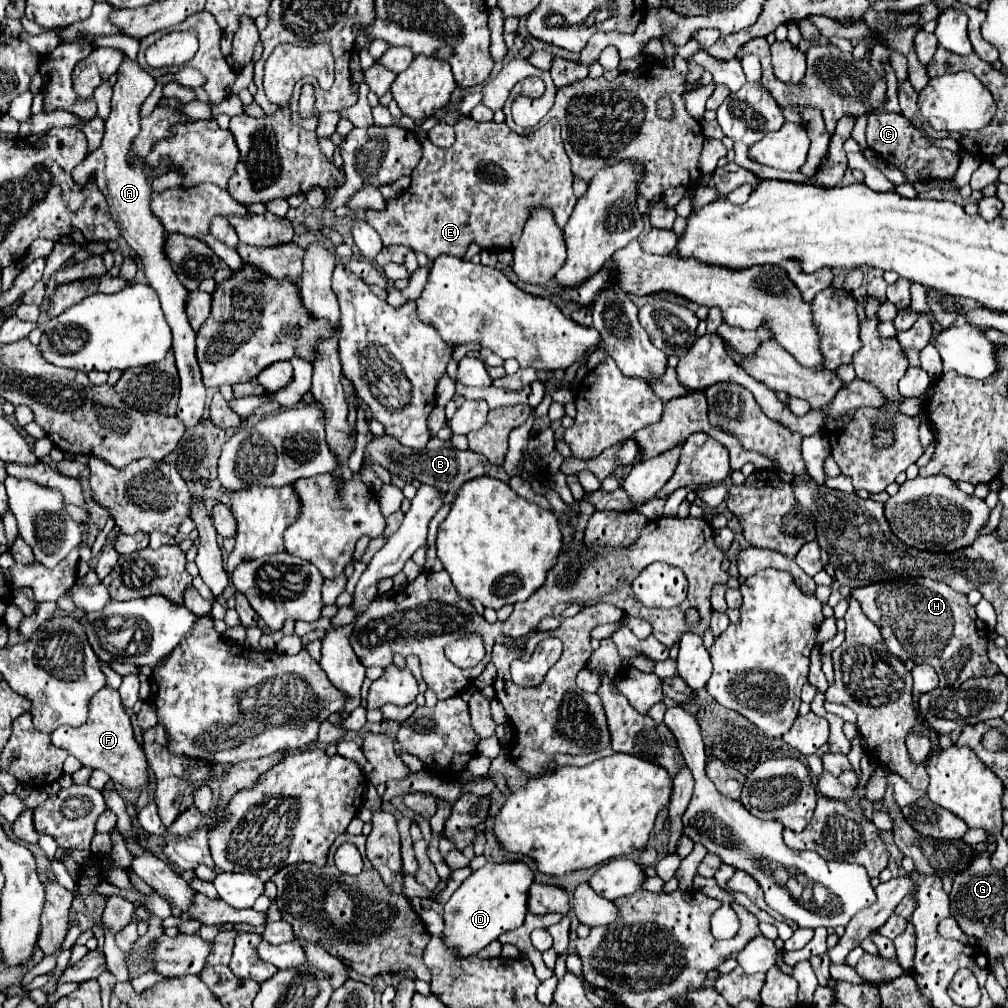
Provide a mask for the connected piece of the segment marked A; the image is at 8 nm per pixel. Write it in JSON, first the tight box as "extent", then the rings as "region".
{"extent":[72,60,206,428],"region":[[[124,60],[124,64],[120,66],[120,76],[118,82],[114,84],[114,96],[112,96],[112,112],[110,116],[104,120],[106,132],[102,138],[102,144],[98,150],[94,150],[80,166],[76,166],[72,170],[72,178],[76,178],[76,182],[84,184],[88,180],[88,174],[98,174],[98,188],[102,190],[102,194],[108,200],[110,206],[110,214],[114,218],[114,222],[120,226],[122,238],[136,250],[136,254],[140,256],[142,264],[144,264],[144,272],[148,278],[148,284],[156,290],[166,322],[172,330],[172,350],[176,354],[176,366],[178,366],[178,376],[180,376],[180,400],[178,400],[178,412],[176,416],[184,422],[186,428],[192,428],[204,414],[204,406],[206,406],[206,388],[202,384],[202,376],[200,376],[200,366],[196,362],[196,332],[190,328],[188,324],[188,316],[186,316],[186,296],[188,290],[184,286],[180,286],[180,280],[176,278],[170,260],[164,256],[164,228],[158,222],[158,218],[154,218],[152,210],[150,210],[150,192],[152,186],[142,170],[142,166],[134,164],[130,166],[128,160],[128,152],[132,146],[132,138],[140,132],[140,106],[142,102],[150,96],[150,92],[154,90],[156,82],[154,78],[144,72],[138,62],[132,60]]]}

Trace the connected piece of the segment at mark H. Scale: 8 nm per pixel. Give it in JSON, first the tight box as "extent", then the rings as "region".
{"extent":[850,578,998,686],"region":[[[896,578],[892,582],[878,582],[862,588],[854,588],[850,592],[864,610],[864,614],[880,628],[880,634],[892,654],[900,660],[912,660],[916,664],[930,664],[938,672],[938,686],[960,686],[974,676],[994,676],[998,666],[988,658],[988,626],[976,616],[974,606],[968,604],[966,596],[952,590],[944,582],[936,582],[930,578]]]}

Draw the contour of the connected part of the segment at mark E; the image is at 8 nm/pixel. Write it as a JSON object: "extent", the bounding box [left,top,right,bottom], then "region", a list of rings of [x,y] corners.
{"extent":[366,118,576,260],"region":[[[462,118],[454,128],[456,142],[450,148],[438,148],[430,140],[422,144],[424,156],[414,168],[412,184],[404,194],[388,198],[382,210],[366,212],[366,222],[380,234],[384,246],[406,244],[414,252],[424,252],[428,260],[434,260],[440,254],[462,258],[472,242],[480,244],[484,250],[512,250],[522,236],[532,206],[552,208],[558,226],[566,226],[576,198],[572,192],[570,160],[564,152],[556,118],[550,118],[542,128],[524,136],[512,132],[506,124],[474,122],[472,118]]]}

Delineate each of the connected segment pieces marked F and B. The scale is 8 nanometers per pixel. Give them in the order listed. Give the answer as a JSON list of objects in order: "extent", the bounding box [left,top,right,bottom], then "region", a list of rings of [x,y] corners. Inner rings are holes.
[{"extent":[52,686,148,788],"region":[[[106,686],[96,694],[96,698],[90,698],[88,704],[88,720],[78,726],[58,726],[52,734],[52,742],[56,742],[58,748],[68,750],[72,756],[76,756],[82,766],[94,768],[94,770],[104,770],[110,774],[114,782],[120,782],[126,788],[146,788],[148,786],[148,762],[146,756],[140,748],[140,744],[134,738],[132,724],[128,714],[124,712],[124,706],[120,702],[118,690]]]},{"extent":[364,434,510,494],"region":[[[388,434],[374,436],[366,446],[364,462],[382,466],[390,474],[402,476],[406,480],[410,478],[410,480],[418,480],[422,484],[436,486],[438,490],[444,490],[444,492],[450,492],[450,494],[454,494],[464,482],[468,482],[472,478],[478,478],[478,476],[484,476],[484,474],[492,476],[492,478],[498,478],[506,484],[510,480],[510,476],[504,472],[502,466],[494,466],[482,454],[476,454],[472,450],[456,450],[450,440],[440,440],[440,438],[432,438],[424,450],[412,450],[412,448],[402,446],[400,442],[396,442],[396,438],[388,436]]]}]

